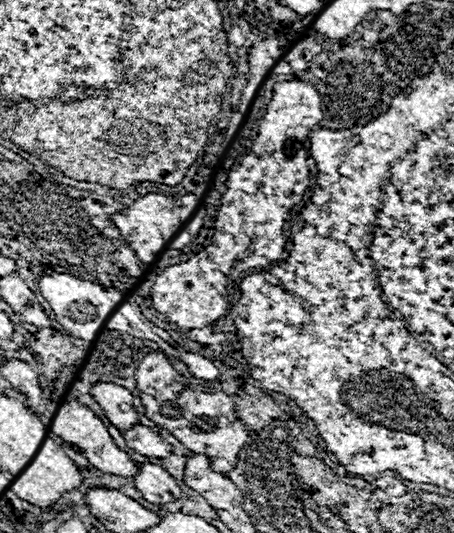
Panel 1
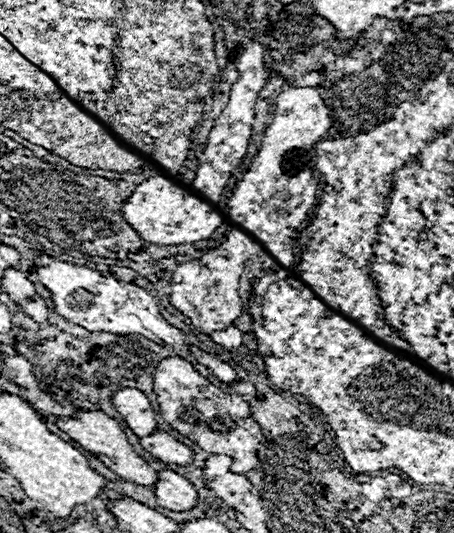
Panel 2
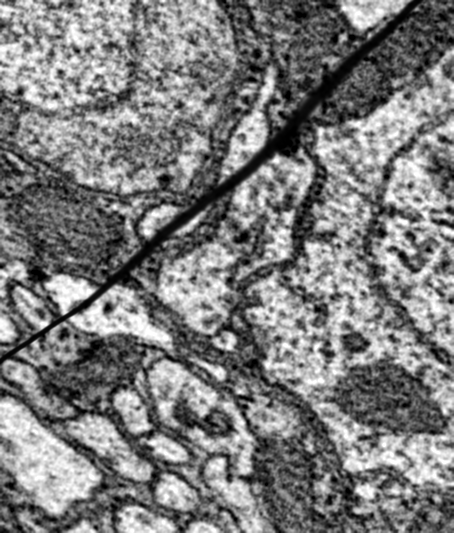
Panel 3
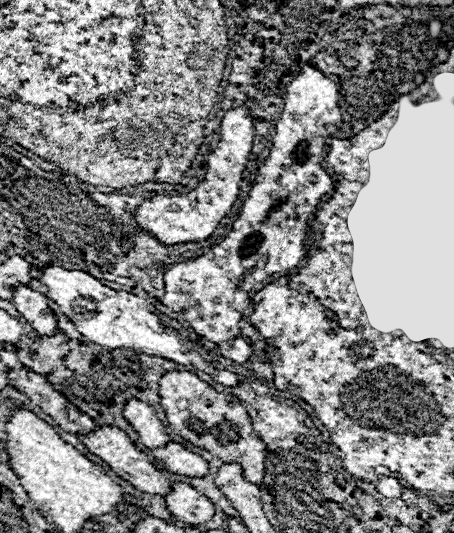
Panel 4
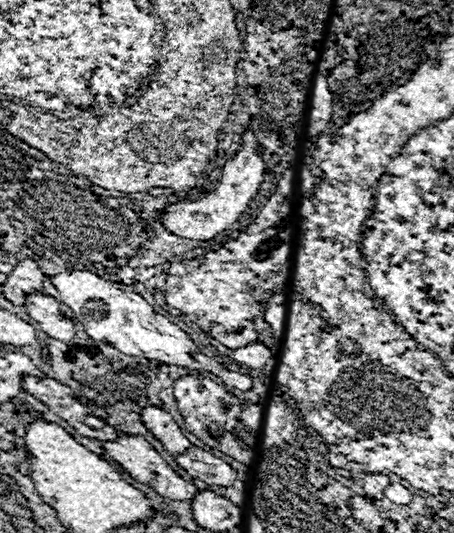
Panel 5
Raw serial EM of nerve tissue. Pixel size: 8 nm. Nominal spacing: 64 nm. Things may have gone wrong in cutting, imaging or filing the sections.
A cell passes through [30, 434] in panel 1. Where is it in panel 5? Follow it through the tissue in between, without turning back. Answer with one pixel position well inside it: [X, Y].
[92, 499]

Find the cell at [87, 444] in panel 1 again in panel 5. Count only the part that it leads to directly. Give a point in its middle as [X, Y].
[147, 466]

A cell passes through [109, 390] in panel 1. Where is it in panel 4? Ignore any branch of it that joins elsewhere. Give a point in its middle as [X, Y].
[150, 428]

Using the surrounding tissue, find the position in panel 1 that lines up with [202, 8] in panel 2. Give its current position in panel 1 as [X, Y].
[218, 4]

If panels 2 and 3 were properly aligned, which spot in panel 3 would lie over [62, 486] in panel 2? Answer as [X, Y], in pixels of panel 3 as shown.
[51, 479]

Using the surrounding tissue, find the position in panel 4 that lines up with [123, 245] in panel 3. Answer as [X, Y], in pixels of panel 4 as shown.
[114, 235]

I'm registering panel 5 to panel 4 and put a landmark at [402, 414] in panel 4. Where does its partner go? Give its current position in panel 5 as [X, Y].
[388, 411]

